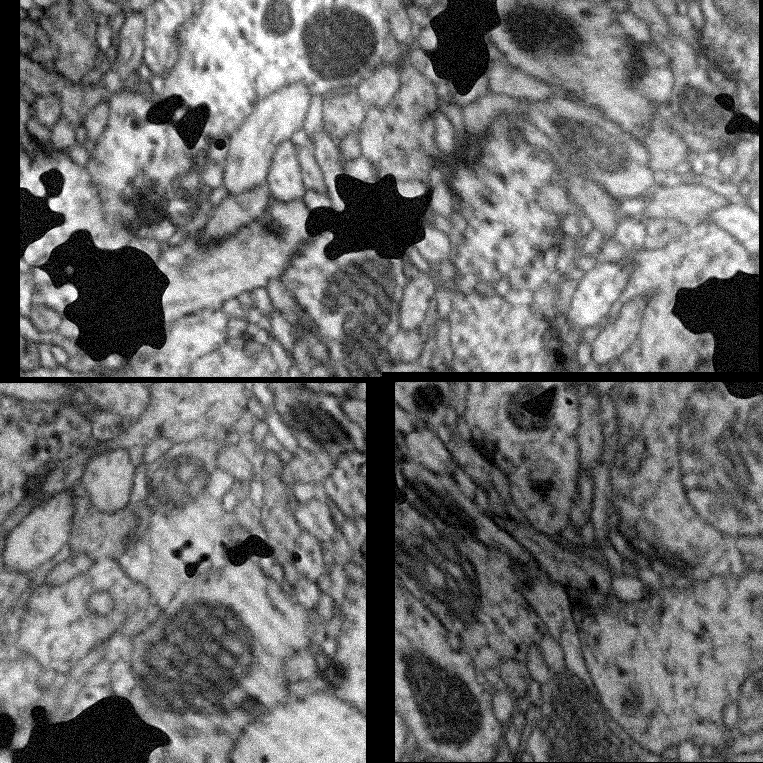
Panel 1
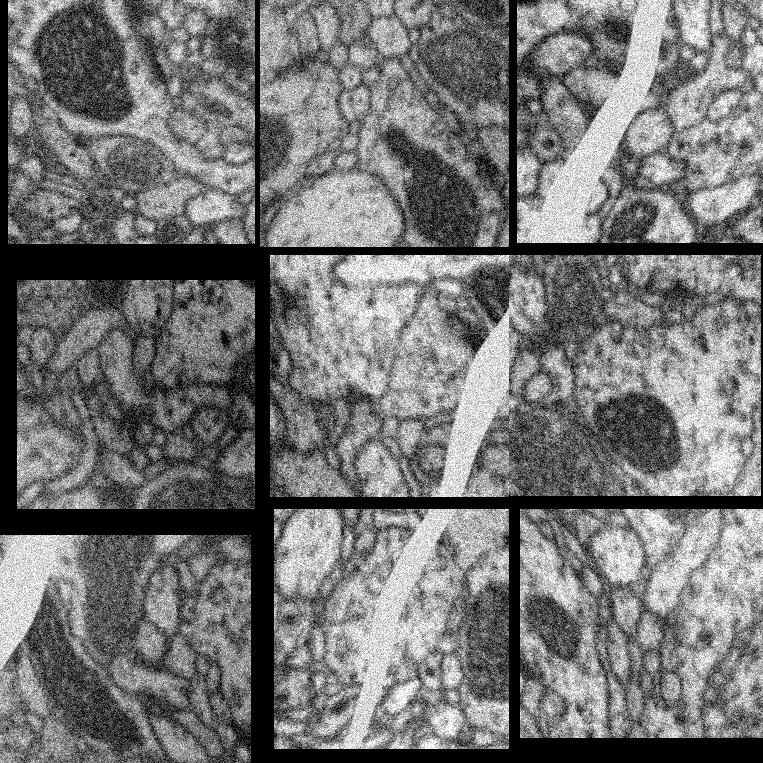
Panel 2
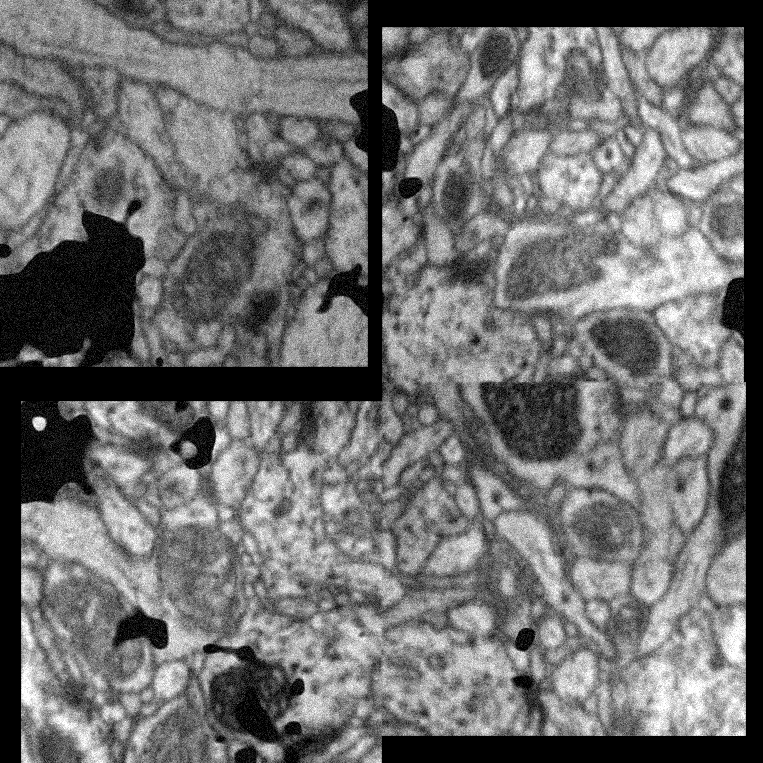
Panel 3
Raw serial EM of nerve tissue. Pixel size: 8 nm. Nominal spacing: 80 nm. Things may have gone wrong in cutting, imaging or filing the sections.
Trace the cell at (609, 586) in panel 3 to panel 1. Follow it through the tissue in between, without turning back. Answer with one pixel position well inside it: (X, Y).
(683, 204)

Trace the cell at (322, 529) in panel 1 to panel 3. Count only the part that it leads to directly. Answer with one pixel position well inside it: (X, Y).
(27, 585)

